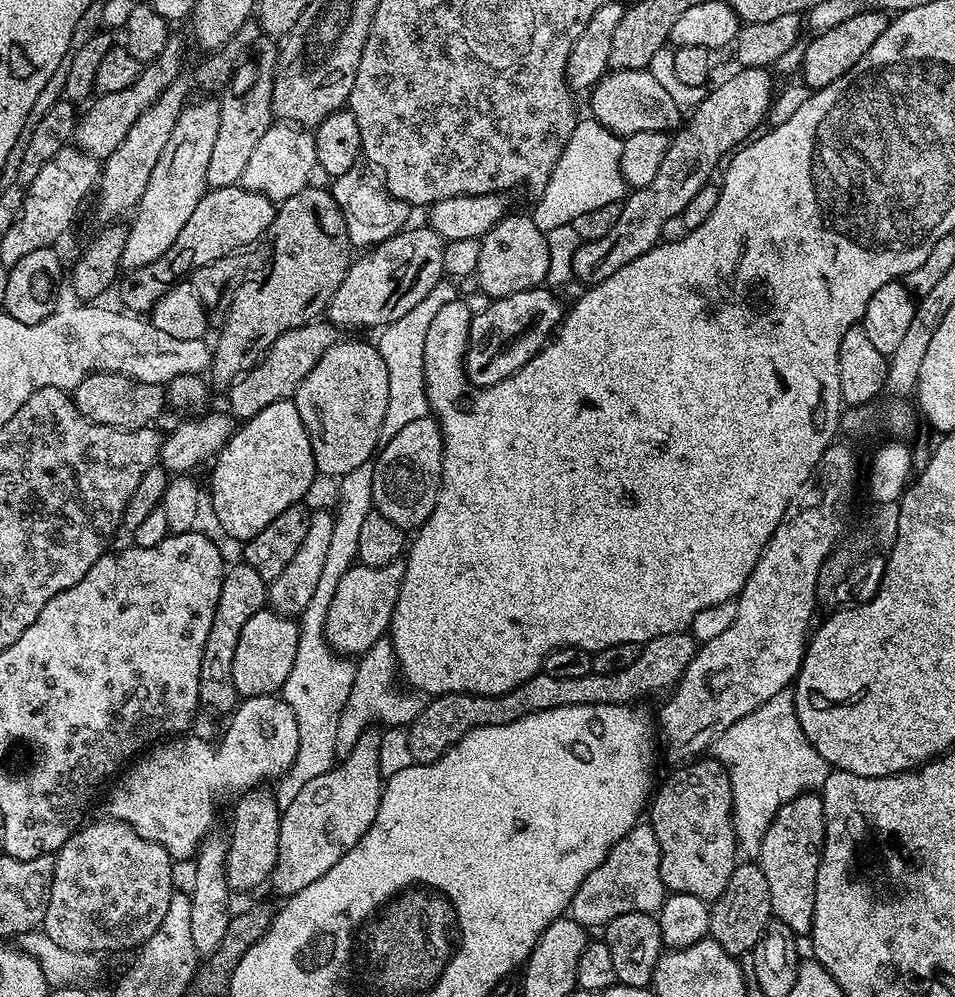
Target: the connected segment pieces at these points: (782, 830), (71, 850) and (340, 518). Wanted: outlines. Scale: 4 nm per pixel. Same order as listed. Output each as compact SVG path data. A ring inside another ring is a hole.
M815 791L786 802L770 822L760 843L758 863L766 874L766 886L770 886L770 906L775 919L781 920L794 934L811 933L814 912L814 886L820 865L820 851L824 849L824 802Z
M103 819L96 820L93 824L91 822L85 823L77 828L74 835L60 847L60 851L55 853L54 856L56 861L54 878L50 886L50 902L46 906L42 930L46 934L50 934L50 938L54 938L54 942L58 942L58 946L64 947L65 950L105 954L104 952L128 952L131 948L133 950L139 949L158 930L158 926L162 923L162 918L166 915L166 910L169 909L171 896L174 891L172 886L172 865L174 861L172 857L168 855L166 849L158 846L158 842L150 842L146 838L142 838L142 834L138 834L128 824L123 824L121 820Z
M373 461L362 462L362 466L358 466L358 470L350 470L350 474L339 477L338 484L340 484L340 505L334 508L336 518L334 535L332 535L330 546L326 553L326 562L322 569L318 586L314 589L314 594L310 597L310 603L306 606L306 610L301 612L298 617L300 625L298 650L294 653L294 666L290 666L290 675L287 676L282 689L282 699L290 706L292 711L290 720L291 723L296 723L296 728L294 727L292 765L280 777L274 788L276 805L281 810L286 806L290 806L290 802L294 802L295 796L302 791L302 786L306 786L306 782L318 778L318 774L326 774L337 764L338 718L342 718L342 706L346 706L346 698L350 698L350 686L354 686L355 663L349 657L340 655L329 646L324 627L326 626L326 610L330 610L330 598L334 598L334 590L338 588L338 582L342 582L342 574L346 574L346 570L357 563L358 534L362 527L362 521L366 518L366 514L370 514L374 510L372 503L372 487L374 486Z

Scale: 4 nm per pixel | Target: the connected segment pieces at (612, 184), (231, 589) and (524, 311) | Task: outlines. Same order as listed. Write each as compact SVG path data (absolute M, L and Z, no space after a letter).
M593 118L577 119L574 130L562 150L562 158L548 175L543 192L539 193L536 205L530 209L534 226L544 233L558 226L572 224L574 218L598 206L620 204L626 196L626 185L622 178L623 139Z
M237 562L224 574L222 590L218 594L218 606L214 610L214 622L204 643L202 666L200 667L200 703L212 712L231 713L237 707L238 697L234 686L234 650L238 647L238 637L242 626L249 618L254 618L268 599L268 584L250 565Z
M544 286L522 290L518 294L493 299L481 312L477 311L473 315L468 331L468 349L464 355L464 373L468 375L468 383L472 387L489 388L510 378L518 370L522 370L522 366L526 366L526 362L530 362L530 358L538 355L544 349L544 345L553 339L566 315L565 305L560 305L560 300L555 294L555 291Z

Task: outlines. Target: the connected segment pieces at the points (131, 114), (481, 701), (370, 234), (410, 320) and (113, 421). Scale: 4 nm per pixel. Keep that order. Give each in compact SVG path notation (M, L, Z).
M176 38L168 39L160 57L151 64L141 67L138 78L133 84L126 86L126 90L114 90L97 95L83 109L76 122L75 147L81 148L88 156L97 158L107 158L110 154L114 154L114 150L118 150L118 146L126 138L130 126L138 122L138 118L164 93L170 82L181 79L180 67L183 64L183 46L176 41Z
M685 630L647 640L642 645L638 658L634 658L634 662L630 662L626 670L618 670L618 674L582 678L550 678L537 674L522 682L522 686L501 696L472 696L468 692L455 692L431 697L425 703L422 714L418 714L418 718L414 718L414 722L407 725L408 752L412 755L409 757L415 763L429 764L446 754L446 750L453 748L467 732L478 726L509 724L538 710L575 704L631 704L643 701L640 700L643 696L652 696L663 688L671 689L696 653L698 640L692 634Z
M354 167L346 174L333 179L330 191L344 215L349 245L367 250L409 227L411 220L408 219L411 218L414 208L405 200L394 198L384 187L381 177L373 174L367 167L364 167L365 169L363 167Z
M441 278L434 290L414 306L414 310L402 314L394 322L385 324L379 333L380 340L375 346L382 354L382 362L386 362L386 374L390 374L390 402L386 402L386 418L382 418L381 441L394 438L398 430L403 430L409 422L429 415L426 386L424 385L424 351L426 350L426 330L430 330L430 321L434 314L446 306L446 302L454 302L458 298L457 285L451 279Z
M117 372L90 373L74 389L71 398L82 416L111 428L123 428L125 432L149 427L166 408L166 392L161 385L138 382Z

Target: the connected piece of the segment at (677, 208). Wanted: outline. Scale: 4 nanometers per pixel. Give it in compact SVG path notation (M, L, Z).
M740 68L733 76L726 77L713 92L709 91L704 99L691 109L692 117L689 118L688 125L686 120L683 127L671 137L666 158L662 158L662 166L658 166L658 174L654 174L654 182L650 182L650 186L645 188L635 189L623 201L620 217L618 222L614 222L614 226L610 226L610 234L581 243L573 260L573 274L577 281L581 280L584 286L601 284L603 280L610 278L610 274L622 270L622 266L634 262L634 258L646 254L661 243L662 226L666 226L670 218L684 215L690 198L694 198L694 194L698 194L698 190L702 190L702 186L709 183L711 176L708 175L716 167L717 169L721 167L720 156L727 157L733 150L741 147L761 127L759 124L765 123L774 99L772 74L766 68Z

